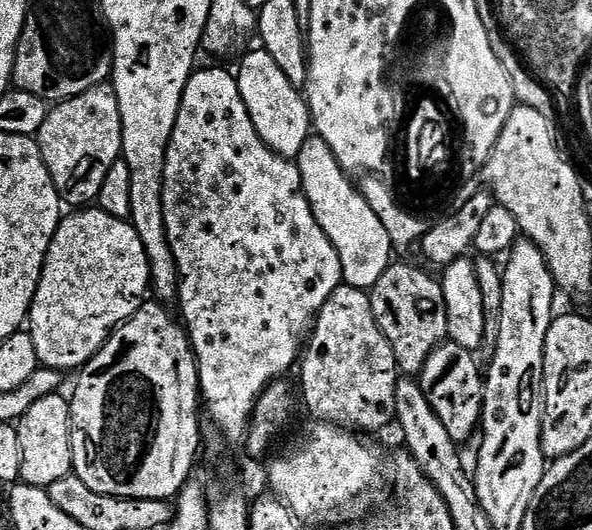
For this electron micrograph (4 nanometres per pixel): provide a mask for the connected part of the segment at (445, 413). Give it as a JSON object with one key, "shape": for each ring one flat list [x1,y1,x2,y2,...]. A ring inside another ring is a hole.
{"shape":[[443,343,428,359,420,374,420,384,428,403,432,405,432,411,436,413,436,419,444,423,444,431,448,431,454,442,464,443,470,436,475,436,482,420,482,387,484,384,484,373,474,362,475,354,469,349,460,347,453,343]]}

